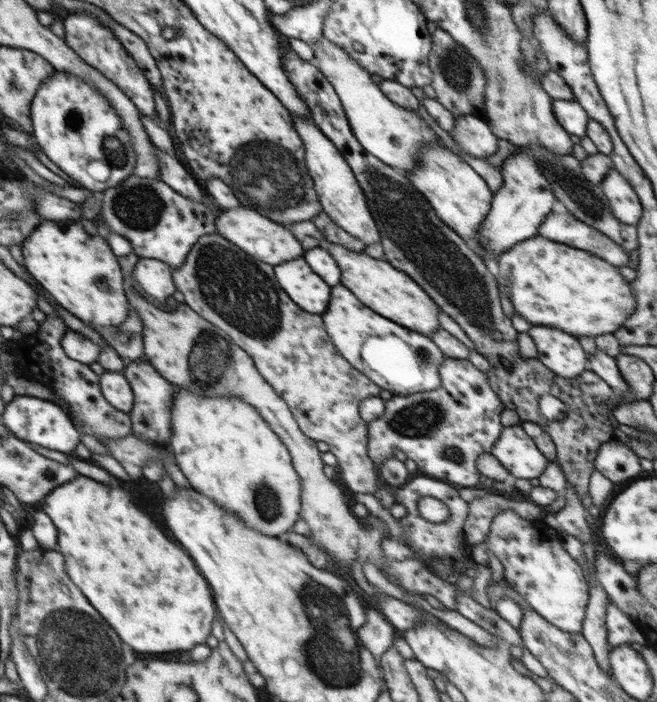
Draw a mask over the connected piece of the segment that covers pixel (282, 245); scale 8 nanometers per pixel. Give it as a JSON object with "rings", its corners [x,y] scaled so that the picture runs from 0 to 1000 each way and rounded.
{"rings":[[[356,296],[332,305],[329,328],[332,333],[341,333],[341,339],[347,339],[350,345],[359,345],[359,350],[365,350],[368,356],[377,356],[377,362],[390,362],[390,368],[402,368],[402,373],[414,379],[457,368],[463,362],[457,345],[444,336],[441,328],[426,319],[417,319],[411,311],[377,296]]]}

